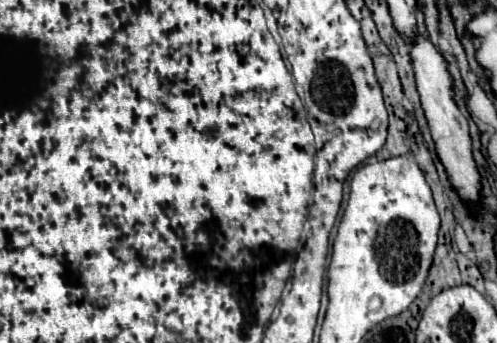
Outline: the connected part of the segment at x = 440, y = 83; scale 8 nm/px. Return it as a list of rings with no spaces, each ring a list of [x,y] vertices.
[[[418,33],[414,37],[414,43],[410,43],[410,59],[414,65],[416,75],[416,87],[422,99],[422,109],[426,113],[432,139],[436,143],[436,153],[440,161],[444,163],[448,177],[458,191],[458,195],[468,203],[478,203],[478,191],[480,191],[480,173],[476,169],[476,163],[472,159],[472,147],[470,147],[470,135],[468,135],[468,121],[460,113],[456,101],[454,101],[454,79],[448,71],[448,61],[444,55],[436,49],[436,45],[430,41],[428,35]]]

